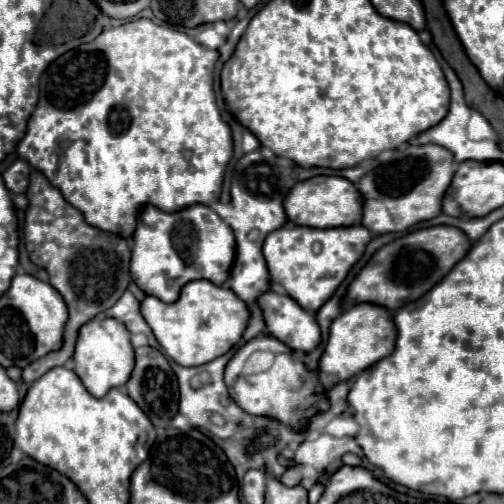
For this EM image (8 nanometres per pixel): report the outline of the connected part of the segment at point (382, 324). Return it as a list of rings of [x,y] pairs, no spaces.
[[[370,302],[354,304],[332,322],[328,346],[320,360],[320,372],[336,380],[350,380],[360,370],[392,354],[394,344],[396,344],[396,326],[390,312],[384,306]]]

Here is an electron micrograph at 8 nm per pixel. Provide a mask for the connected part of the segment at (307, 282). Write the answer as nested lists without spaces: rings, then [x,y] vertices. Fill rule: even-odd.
[[[292,224],[268,234],[262,252],[272,282],[282,284],[288,296],[296,298],[296,302],[300,302],[304,310],[316,312],[344,282],[350,268],[360,260],[370,240],[372,240],[370,232],[364,230],[364,226],[360,224],[350,228],[326,228],[326,230]],[[316,244],[320,244],[318,252],[314,248]]]

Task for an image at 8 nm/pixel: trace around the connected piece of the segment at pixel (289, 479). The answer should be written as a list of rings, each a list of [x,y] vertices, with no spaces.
[[[292,466],[292,468],[288,468],[288,470],[282,474],[282,478],[280,478],[280,482],[284,482],[286,486],[296,486],[296,484],[300,484],[300,480],[302,480],[300,466]]]

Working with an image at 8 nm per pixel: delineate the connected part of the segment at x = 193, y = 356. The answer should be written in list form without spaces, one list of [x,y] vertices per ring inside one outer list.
[[[208,280],[188,282],[180,298],[172,304],[146,296],[142,300],[142,314],[166,356],[180,366],[200,366],[226,354],[240,342],[250,320],[248,306],[230,288],[216,286]]]

